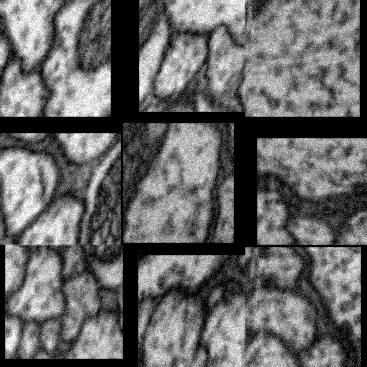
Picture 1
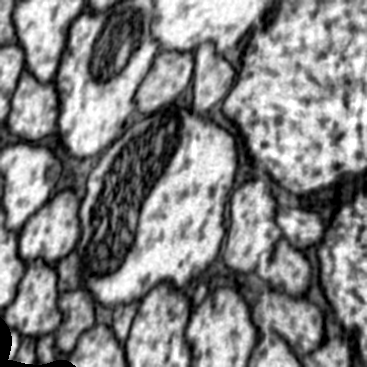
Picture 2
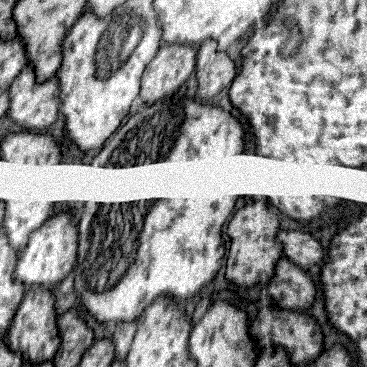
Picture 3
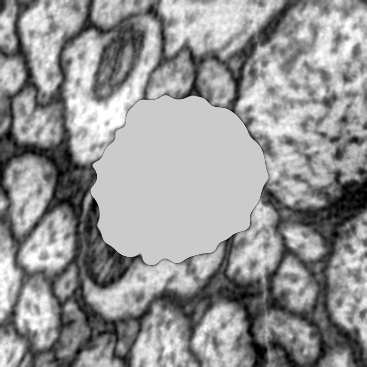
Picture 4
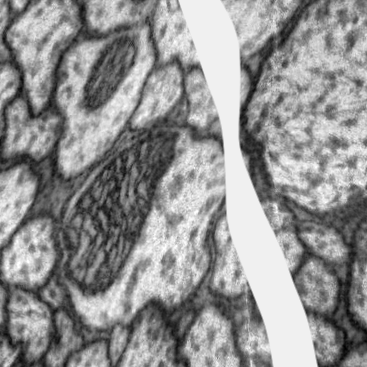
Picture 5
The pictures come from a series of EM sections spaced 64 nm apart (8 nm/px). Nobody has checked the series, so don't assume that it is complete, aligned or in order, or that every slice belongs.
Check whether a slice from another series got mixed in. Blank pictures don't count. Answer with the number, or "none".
none

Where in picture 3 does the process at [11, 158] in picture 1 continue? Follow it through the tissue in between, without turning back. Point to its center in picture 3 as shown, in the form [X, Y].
[31, 158]

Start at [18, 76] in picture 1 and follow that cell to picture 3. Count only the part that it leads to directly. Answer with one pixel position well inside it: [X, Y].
[35, 105]

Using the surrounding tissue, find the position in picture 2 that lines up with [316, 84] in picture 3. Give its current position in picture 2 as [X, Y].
[315, 95]

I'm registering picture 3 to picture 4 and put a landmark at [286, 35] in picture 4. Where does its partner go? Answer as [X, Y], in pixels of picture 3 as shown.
[287, 25]

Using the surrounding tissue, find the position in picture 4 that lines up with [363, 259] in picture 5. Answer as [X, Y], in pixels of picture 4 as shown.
[343, 265]

